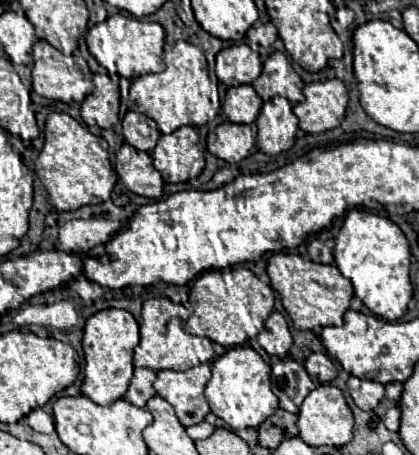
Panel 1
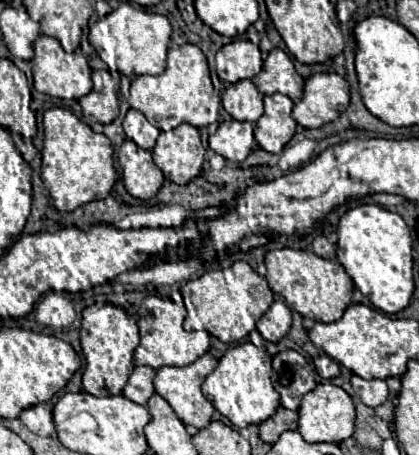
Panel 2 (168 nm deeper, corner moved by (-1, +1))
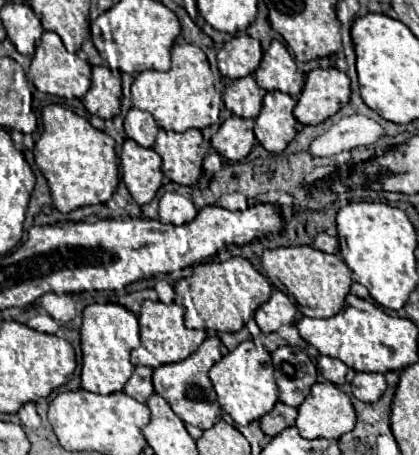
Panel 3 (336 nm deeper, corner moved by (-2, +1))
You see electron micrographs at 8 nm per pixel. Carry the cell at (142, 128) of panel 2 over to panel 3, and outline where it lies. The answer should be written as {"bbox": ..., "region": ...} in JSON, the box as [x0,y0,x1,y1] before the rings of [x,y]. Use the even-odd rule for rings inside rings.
{"bbox":[124,108,158,148],"region":[[[130,108],[128,116],[124,118],[124,130],[126,130],[128,138],[136,140],[144,148],[152,148],[156,134],[158,134],[158,126],[156,126],[152,114],[138,110],[138,108]]]}

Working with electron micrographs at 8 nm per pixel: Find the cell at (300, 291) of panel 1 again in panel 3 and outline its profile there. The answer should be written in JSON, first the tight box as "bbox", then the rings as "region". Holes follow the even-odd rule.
{"bbox":[262,246,352,318],"region":[[[288,246],[264,250],[262,268],[274,288],[284,292],[296,308],[310,318],[330,318],[344,306],[344,298],[350,292],[352,272],[346,262],[336,254],[324,254],[314,246]]]}

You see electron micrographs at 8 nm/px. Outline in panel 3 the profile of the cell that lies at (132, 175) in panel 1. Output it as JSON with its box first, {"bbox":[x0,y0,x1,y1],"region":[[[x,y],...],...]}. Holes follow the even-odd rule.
{"bbox":[120,140,162,204],"region":[[[126,140],[120,152],[122,180],[138,204],[148,204],[162,186],[162,158],[152,150]]]}

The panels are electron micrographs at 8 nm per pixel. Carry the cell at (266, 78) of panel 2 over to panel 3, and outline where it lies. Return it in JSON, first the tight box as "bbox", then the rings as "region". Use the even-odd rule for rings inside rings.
{"bbox":[254,40,304,98],"region":[[[274,40],[270,48],[264,52],[258,70],[254,72],[254,78],[260,88],[280,90],[294,98],[298,98],[298,92],[302,92],[302,86],[304,86],[304,74],[300,72],[300,88],[298,88],[296,62],[288,54],[286,46],[278,40]]]}

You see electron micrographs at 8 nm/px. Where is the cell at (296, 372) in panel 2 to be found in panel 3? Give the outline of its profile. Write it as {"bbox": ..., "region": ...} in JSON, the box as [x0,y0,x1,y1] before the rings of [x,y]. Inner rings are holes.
{"bbox":[272,346,316,406],"region":[[[280,346],[272,352],[278,400],[288,406],[300,406],[316,382],[316,366],[302,350]]]}

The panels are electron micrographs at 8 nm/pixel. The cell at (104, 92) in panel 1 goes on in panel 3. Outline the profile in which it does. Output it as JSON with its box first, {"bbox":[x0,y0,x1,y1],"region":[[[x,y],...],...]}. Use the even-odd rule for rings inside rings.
{"bbox":[84,66,122,118],"region":[[[92,66],[92,86],[84,96],[84,106],[92,116],[114,118],[120,114],[122,88],[119,78],[106,66]]]}

